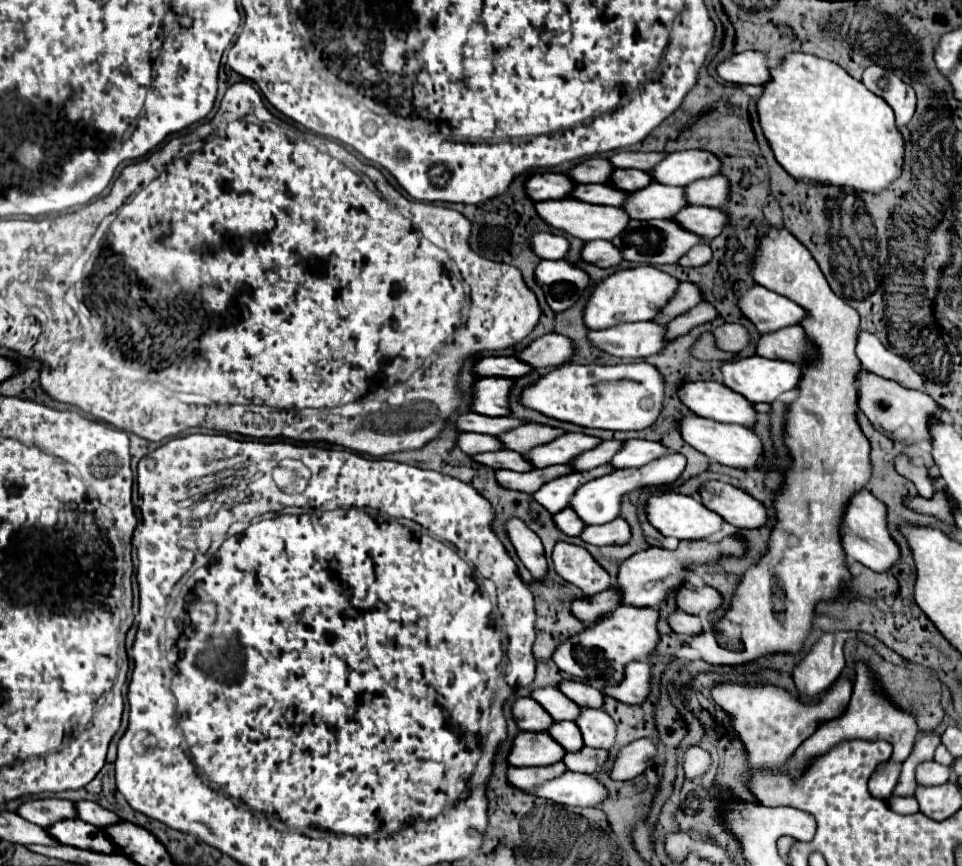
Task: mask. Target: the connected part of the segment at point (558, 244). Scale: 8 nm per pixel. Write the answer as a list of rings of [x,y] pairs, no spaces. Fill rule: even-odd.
[[[535,234],[531,240],[531,248],[535,254],[539,254],[543,260],[561,260],[569,252],[569,240],[559,234]]]

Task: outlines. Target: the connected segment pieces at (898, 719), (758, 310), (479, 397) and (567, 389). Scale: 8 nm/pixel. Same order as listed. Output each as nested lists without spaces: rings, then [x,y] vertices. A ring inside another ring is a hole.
[[[865,664],[857,666],[857,682],[853,688],[853,696],[845,708],[845,712],[825,724],[821,724],[813,736],[809,736],[797,750],[795,754],[791,754],[791,758],[787,758],[787,774],[791,774],[791,778],[799,778],[807,766],[807,762],[811,764],[813,758],[829,752],[831,748],[839,746],[845,740],[887,740],[893,746],[893,756],[889,758],[889,762],[903,762],[915,742],[917,736],[917,726],[915,726],[915,718],[911,718],[911,714],[903,714],[903,710],[895,710],[895,706],[891,706],[891,702],[887,702],[887,698],[883,698],[883,694],[879,694],[879,690],[875,690],[875,678],[871,678],[871,672],[867,670]]]
[[[759,284],[747,290],[747,294],[743,294],[743,298],[739,300],[739,306],[743,314],[747,314],[747,318],[763,334],[777,332],[787,326],[795,326],[807,316],[805,308]]]
[[[481,378],[475,384],[475,400],[473,412],[487,414],[487,416],[509,416],[509,394],[513,390],[513,378]]]
[[[649,362],[617,364],[617,366],[581,366],[563,364],[551,374],[529,386],[521,402],[557,420],[573,422],[577,426],[603,430],[645,430],[655,424],[663,410],[665,378]]]

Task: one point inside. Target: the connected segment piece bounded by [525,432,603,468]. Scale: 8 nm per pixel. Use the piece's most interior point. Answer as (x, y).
(570, 446)

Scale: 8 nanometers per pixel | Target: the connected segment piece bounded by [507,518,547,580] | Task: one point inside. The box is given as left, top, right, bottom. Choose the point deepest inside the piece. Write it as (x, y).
(526, 542)

